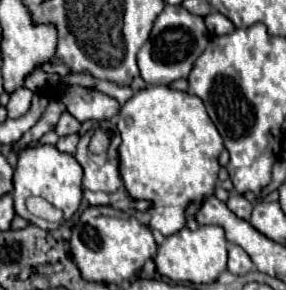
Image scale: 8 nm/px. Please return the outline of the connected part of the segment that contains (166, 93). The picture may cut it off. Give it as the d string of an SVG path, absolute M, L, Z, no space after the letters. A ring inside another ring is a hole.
M147 85L139 89L119 111L121 145L119 145L119 171L127 193L133 199L151 199L155 205L149 209L149 227L157 229L161 235L173 235L185 227L193 217L199 201L213 193L217 183L219 163L217 157L223 151L223 139L209 119L205 105L199 97L187 91L171 89L169 85Z

